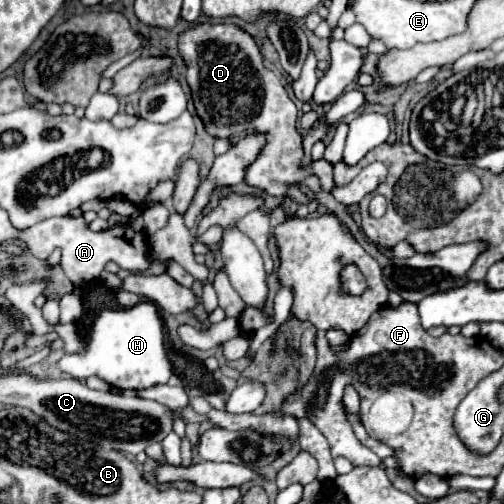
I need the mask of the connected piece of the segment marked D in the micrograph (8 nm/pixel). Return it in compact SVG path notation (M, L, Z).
M202 24L180 34L178 50L188 66L188 86L196 114L202 118L204 128L214 138L224 138L232 146L254 132L264 132L266 142L258 158L246 168L244 182L250 188L258 188L270 196L284 196L288 186L298 184L310 174L316 174L322 190L332 192L334 198L346 206L358 204L366 194L374 192L386 180L386 166L372 162L366 166L354 182L342 188L334 188L332 164L320 160L302 170L300 160L304 156L302 138L296 130L296 106L288 98L278 76L262 62L258 44L250 34L234 24Z

